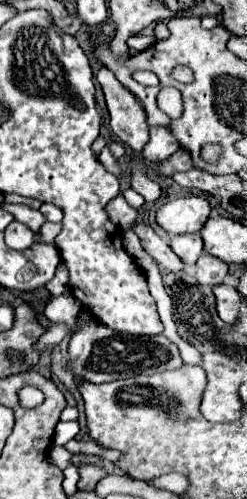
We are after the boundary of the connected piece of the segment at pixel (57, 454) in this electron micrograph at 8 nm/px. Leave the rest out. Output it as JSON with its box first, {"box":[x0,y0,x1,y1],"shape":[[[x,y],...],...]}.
{"box":[50,446,72,470],"shape":[[[52,446],[50,448],[50,458],[52,458],[52,464],[58,466],[60,470],[66,470],[68,466],[72,466],[72,452],[68,452],[62,446]]]}

